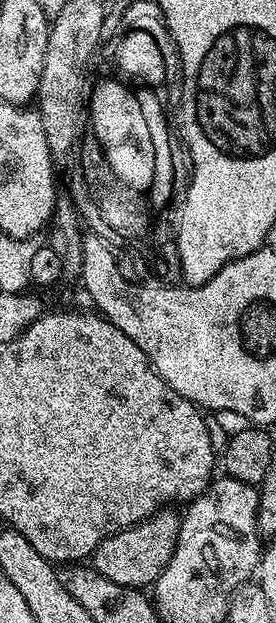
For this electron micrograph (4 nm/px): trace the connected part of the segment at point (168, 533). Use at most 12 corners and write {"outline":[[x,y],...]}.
{"outline":[[174,508],[108,536],[92,567],[142,588],[168,568],[182,519]]}

